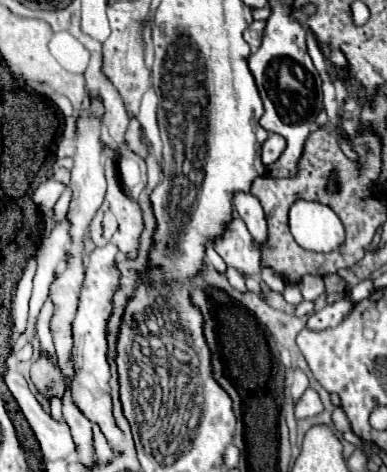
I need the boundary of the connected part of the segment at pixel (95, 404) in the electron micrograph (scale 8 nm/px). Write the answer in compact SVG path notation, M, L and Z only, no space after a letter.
M107 244L105 248L95 248L95 252L87 258L85 266L85 284L79 298L77 318L73 322L73 362L75 362L75 377L73 379L73 400L81 408L81 412L97 422L107 436L113 450L121 450L123 434L117 428L111 414L111 390L109 390L109 364L107 364L107 342L105 342L105 326L99 316L109 316L109 298L117 288L119 270L115 268L117 246Z

